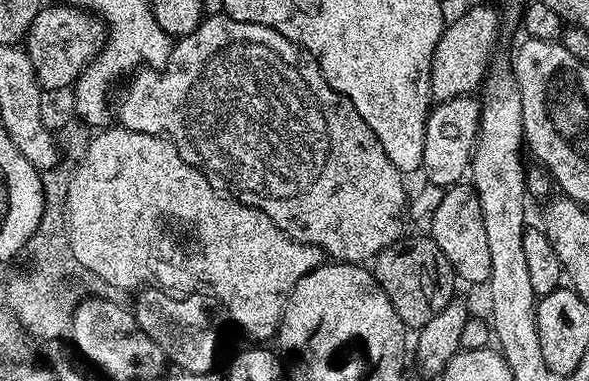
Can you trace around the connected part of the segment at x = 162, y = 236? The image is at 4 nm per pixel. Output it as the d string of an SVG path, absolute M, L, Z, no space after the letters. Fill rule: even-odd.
M121 127L95 132L66 192L70 255L88 272L118 289L134 291L143 283L164 290L181 281L190 285L197 281L202 285L210 284L227 315L242 325L243 331L254 340L251 342L266 343L269 337L271 340L277 334L286 300L296 283L323 264L324 254L315 245L305 245L280 231L280 227L260 210L233 195L217 193L213 184L215 182L197 164L182 157L177 145L166 137Z

